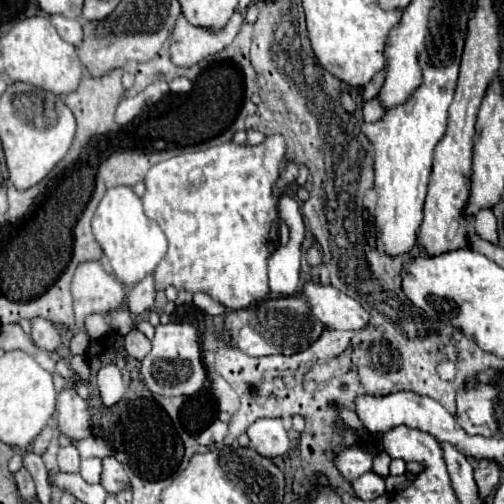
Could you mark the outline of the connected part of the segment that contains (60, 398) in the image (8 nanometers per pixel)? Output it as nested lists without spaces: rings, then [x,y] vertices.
[[[79,377],[69,379],[67,387],[57,395],[57,409],[59,409],[59,429],[73,441],[91,435],[91,415],[87,409],[87,401],[83,401],[75,387],[79,385]]]

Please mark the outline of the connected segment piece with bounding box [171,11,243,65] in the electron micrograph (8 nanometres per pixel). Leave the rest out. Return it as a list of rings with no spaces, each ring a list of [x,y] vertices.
[[[235,11],[233,17],[227,21],[227,25],[219,31],[209,29],[209,27],[197,27],[189,23],[183,15],[179,15],[177,25],[173,29],[173,37],[171,37],[173,63],[175,65],[195,65],[207,55],[217,53],[219,49],[223,49],[235,39],[241,23],[243,23],[243,15],[239,11]]]

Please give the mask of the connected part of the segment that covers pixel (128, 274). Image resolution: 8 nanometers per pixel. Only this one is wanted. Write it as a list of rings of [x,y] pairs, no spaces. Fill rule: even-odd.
[[[113,187],[105,193],[93,217],[93,235],[105,251],[113,273],[125,285],[135,285],[145,275],[153,273],[167,249],[167,239],[161,227],[143,213],[141,199],[131,187]]]

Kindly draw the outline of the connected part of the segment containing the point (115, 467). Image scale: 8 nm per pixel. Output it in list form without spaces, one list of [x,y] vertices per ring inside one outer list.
[[[105,457],[103,459],[103,479],[101,479],[101,485],[109,493],[121,493],[121,491],[127,491],[131,487],[129,477],[127,477],[123,465],[115,457]]]

